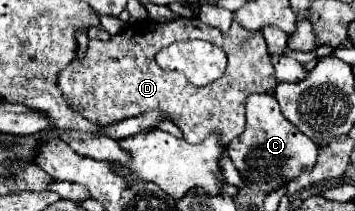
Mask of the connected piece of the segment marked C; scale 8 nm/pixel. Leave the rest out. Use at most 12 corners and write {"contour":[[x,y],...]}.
{"contour":[[272,94],[246,98],[228,156],[270,194],[316,164],[314,140]]}

